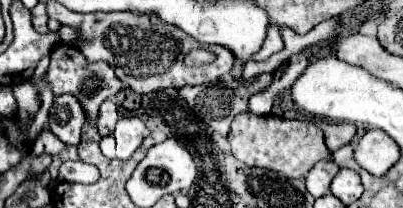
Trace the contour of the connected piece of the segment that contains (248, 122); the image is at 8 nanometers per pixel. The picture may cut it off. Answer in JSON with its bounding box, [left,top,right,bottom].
[227,111,331,177]

